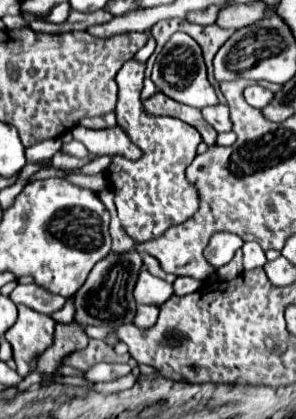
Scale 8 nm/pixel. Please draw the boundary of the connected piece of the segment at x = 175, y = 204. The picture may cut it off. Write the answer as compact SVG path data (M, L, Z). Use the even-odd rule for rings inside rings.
M129 60L117 72L119 102L115 108L117 126L121 126L129 140L143 150L143 158L129 160L125 156L111 156L111 164L105 170L109 188L115 192L113 200L121 226L137 244L161 238L165 230L185 222L199 208L199 192L189 182L185 170L197 156L201 134L177 118L145 112L139 98L143 88L143 70L145 64Z

